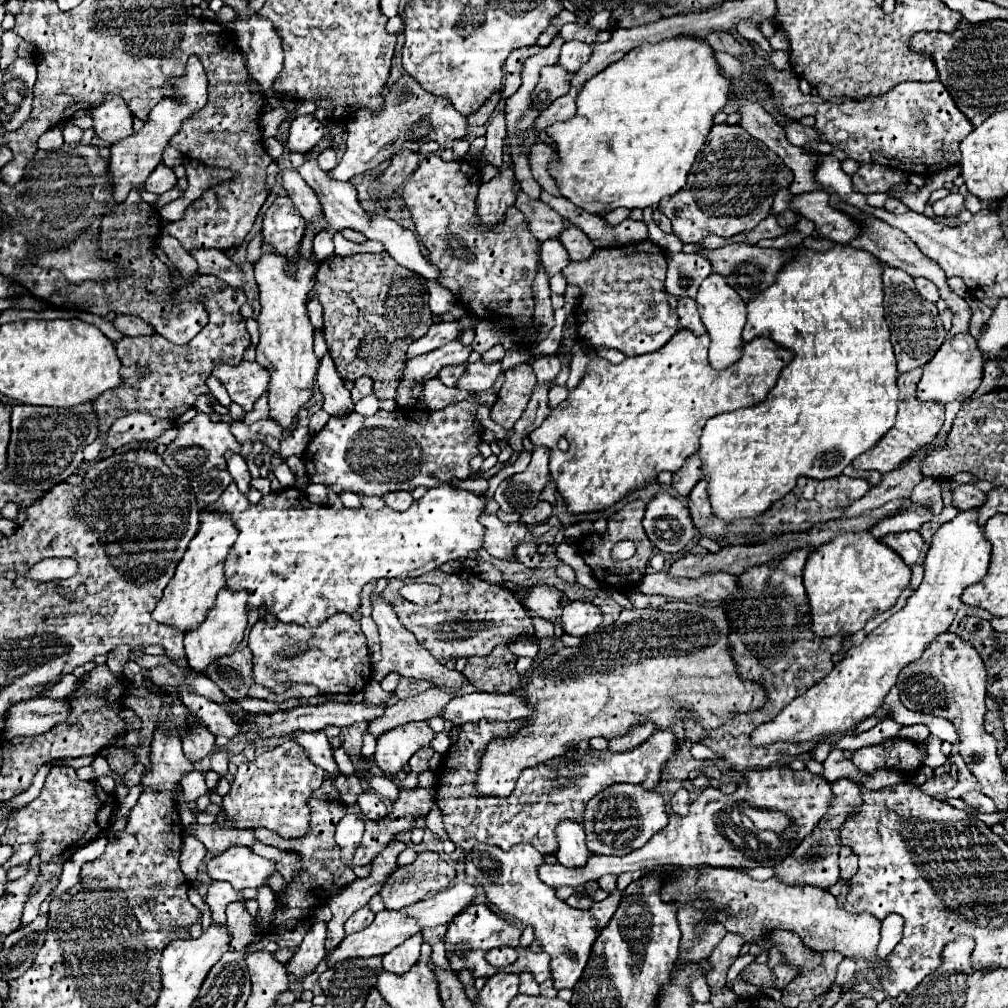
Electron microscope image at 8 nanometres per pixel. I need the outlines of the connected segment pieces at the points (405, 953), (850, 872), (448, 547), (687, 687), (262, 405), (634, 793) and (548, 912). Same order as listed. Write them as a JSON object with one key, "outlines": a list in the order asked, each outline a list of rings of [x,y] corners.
{"outlines":[[[[421,932],[407,938],[403,944],[399,944],[397,948],[393,948],[391,952],[387,952],[383,956],[383,968],[389,972],[395,972],[395,974],[403,974],[405,970],[409,970],[413,966],[413,962],[417,962],[417,958],[419,958],[421,942],[423,942]]],[[[843,846],[841,848],[839,866],[841,866],[841,878],[855,876],[855,872],[857,872],[857,854],[849,846]]],[[[231,482],[227,486],[227,490],[221,494],[221,498],[207,506],[211,510],[219,510],[219,512],[225,512],[225,514],[231,514],[237,528],[239,528],[239,538],[237,542],[233,544],[233,547],[227,555],[225,560],[225,576],[227,576],[227,586],[231,590],[247,590],[251,594],[251,602],[249,602],[249,608],[259,608],[259,606],[267,606],[267,610],[271,614],[275,614],[275,618],[279,618],[281,622],[295,622],[295,624],[301,624],[305,628],[317,628],[321,622],[325,622],[329,616],[337,614],[337,612],[347,612],[347,614],[353,614],[357,608],[359,608],[359,592],[361,588],[369,582],[369,580],[377,580],[377,578],[415,578],[415,576],[421,576],[421,574],[427,574],[435,568],[439,568],[441,564],[449,562],[449,560],[465,560],[469,554],[473,552],[479,552],[483,548],[483,534],[485,534],[485,526],[481,526],[479,522],[479,516],[485,512],[485,494],[475,494],[475,492],[469,492],[469,490],[461,490],[461,488],[455,488],[455,486],[449,486],[449,484],[441,484],[437,488],[429,488],[425,492],[423,498],[415,500],[411,504],[409,510],[405,512],[395,512],[395,510],[389,510],[389,508],[381,508],[381,510],[367,510],[367,508],[341,508],[341,510],[335,510],[331,506],[319,506],[319,504],[311,504],[305,496],[305,492],[301,492],[299,488],[285,488],[285,490],[279,490],[279,492],[271,492],[267,496],[263,496],[257,504],[251,504],[245,494],[239,492],[237,484]]],[[[667,602],[659,608],[623,610],[611,626],[597,628],[585,636],[579,646],[561,648],[527,670],[527,682],[521,688],[521,696],[531,708],[531,716],[525,718],[525,726],[513,736],[493,738],[487,744],[479,762],[475,790],[483,796],[505,798],[513,792],[513,786],[525,768],[563,756],[563,752],[573,750],[581,740],[591,740],[595,736],[613,740],[629,734],[633,726],[651,722],[661,730],[669,728],[675,720],[689,718],[709,730],[725,724],[735,714],[761,710],[767,702],[765,686],[755,680],[743,680],[735,668],[729,648],[729,620],[721,606],[707,608],[687,602]]],[[[263,394],[263,396],[255,402],[253,410],[251,410],[251,412],[247,412],[247,414],[243,416],[243,422],[245,422],[245,424],[253,424],[253,422],[257,422],[257,420],[265,420],[265,418],[269,418],[267,394]]],[[[613,784],[595,794],[585,808],[583,828],[587,834],[587,848],[593,854],[629,854],[635,848],[645,846],[653,834],[667,826],[667,812],[663,796],[655,790],[647,790],[641,784]]],[[[479,842],[473,846],[473,850],[465,852],[465,874],[475,880],[475,884],[485,892],[489,904],[495,906],[495,910],[501,916],[509,918],[511,922],[519,924],[521,928],[531,926],[535,930],[535,940],[539,940],[541,948],[547,954],[551,954],[551,972],[553,972],[553,982],[555,982],[553,986],[555,988],[573,988],[575,982],[579,980],[579,976],[583,974],[585,962],[589,958],[589,950],[597,938],[597,924],[595,924],[595,918],[591,918],[591,914],[587,910],[571,908],[565,900],[561,900],[557,896],[555,888],[551,888],[539,880],[537,870],[539,870],[541,862],[543,862],[543,854],[537,852],[529,844],[517,844],[505,852],[493,844]]]]}

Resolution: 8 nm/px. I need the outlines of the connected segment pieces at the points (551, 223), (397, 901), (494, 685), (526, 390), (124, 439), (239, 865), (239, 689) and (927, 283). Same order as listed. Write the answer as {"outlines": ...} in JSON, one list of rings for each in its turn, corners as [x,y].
{"outlines":[[[[525,192],[517,194],[515,208],[519,208],[525,214],[527,224],[529,224],[529,232],[539,242],[549,240],[549,238],[557,238],[561,234],[561,230],[567,226],[567,222],[555,210],[551,210],[541,200],[531,200]]],[[[419,852],[415,862],[413,864],[407,864],[407,866],[399,866],[389,878],[387,882],[383,884],[383,888],[379,890],[379,896],[383,898],[385,902],[385,908],[389,910],[401,910],[403,906],[411,906],[423,898],[427,898],[429,894],[437,894],[441,890],[445,890],[455,878],[455,868],[449,864],[449,862],[443,862],[443,860],[437,860],[437,854],[435,852]]],[[[507,644],[497,646],[497,650],[485,658],[469,658],[463,672],[469,672],[469,682],[475,688],[485,688],[485,692],[509,694],[521,688],[515,656],[509,652]]],[[[519,364],[507,370],[499,398],[491,408],[491,418],[505,430],[513,428],[513,424],[521,418],[521,412],[525,410],[535,384],[537,378],[529,364]]],[[[129,412],[127,416],[115,420],[115,424],[109,428],[105,434],[105,446],[117,450],[133,440],[151,440],[171,426],[173,420],[159,420],[143,412]]],[[[231,846],[221,856],[211,858],[205,870],[209,878],[225,880],[235,890],[245,890],[265,884],[277,872],[277,862],[257,856],[247,846]]],[[[239,648],[233,654],[221,656],[207,666],[205,674],[233,700],[245,698],[251,680],[251,650]]],[[[917,278],[915,280],[915,286],[917,286],[917,292],[927,298],[929,302],[937,302],[939,300],[939,292],[937,292],[937,286],[931,282],[931,280],[925,280],[925,278]]]]}

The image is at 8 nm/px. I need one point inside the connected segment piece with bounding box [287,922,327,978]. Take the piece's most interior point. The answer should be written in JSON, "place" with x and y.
{"place":[310,953]}

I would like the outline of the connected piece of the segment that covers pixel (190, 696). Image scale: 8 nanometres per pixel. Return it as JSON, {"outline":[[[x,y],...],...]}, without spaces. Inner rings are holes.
{"outline":[[[179,688],[179,696],[181,696],[181,702],[187,708],[191,708],[215,736],[235,738],[239,734],[239,724],[225,710],[221,710],[221,706],[217,706],[215,702],[203,696],[197,696],[185,688]]]}

